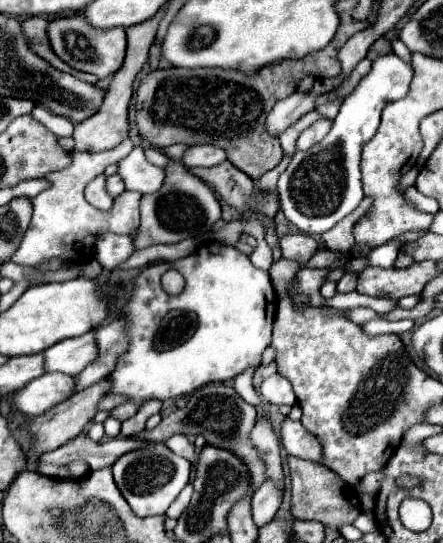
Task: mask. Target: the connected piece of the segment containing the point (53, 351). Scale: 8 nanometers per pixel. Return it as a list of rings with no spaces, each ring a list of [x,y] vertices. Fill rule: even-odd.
[[[86,332],[84,336],[66,338],[46,348],[44,352],[44,370],[46,372],[62,372],[76,376],[92,358],[96,358],[96,342],[94,332]]]

